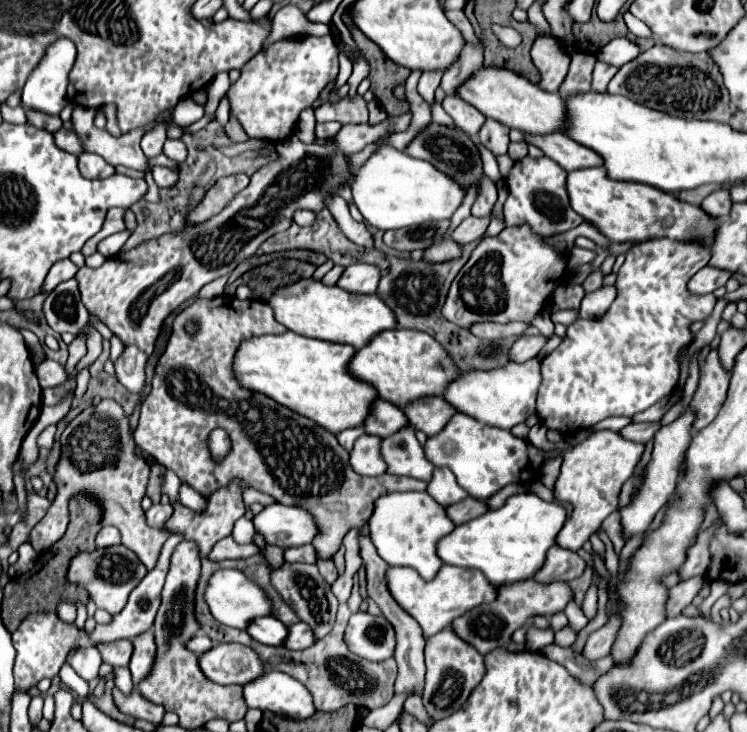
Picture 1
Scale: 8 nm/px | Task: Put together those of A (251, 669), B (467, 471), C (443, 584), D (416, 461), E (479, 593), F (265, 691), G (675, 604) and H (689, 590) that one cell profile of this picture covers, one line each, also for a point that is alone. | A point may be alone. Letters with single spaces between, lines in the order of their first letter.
A
B
C E
D
F
G H

